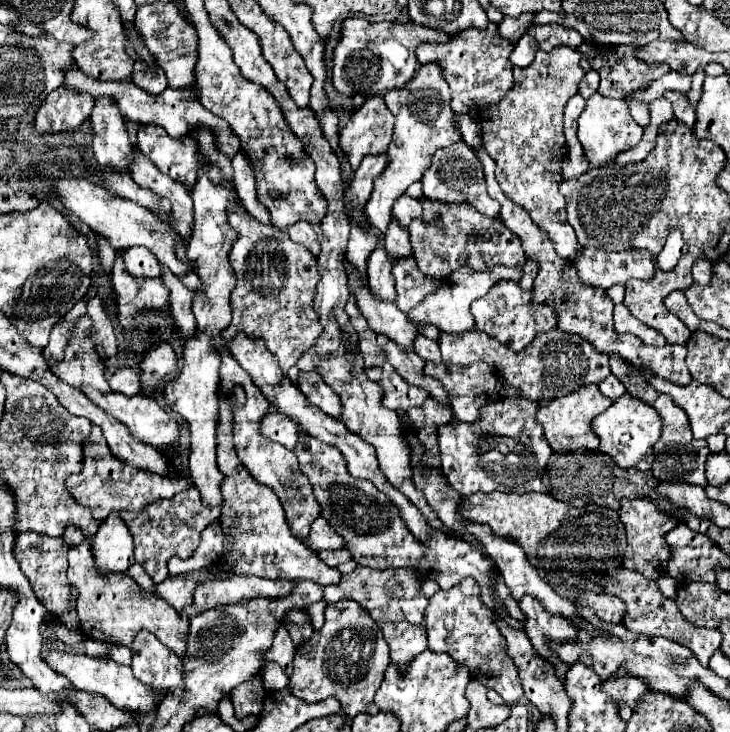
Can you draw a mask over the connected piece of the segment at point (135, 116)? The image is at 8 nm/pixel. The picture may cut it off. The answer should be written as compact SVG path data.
M74 69L74 73L66 73L66 85L64 87L70 87L70 89L82 91L82 93L90 93L92 97L108 95L114 101L118 101L118 107L120 107L122 115L126 115L126 119L138 121L138 123L144 123L144 125L164 127L166 133L170 137L174 137L174 139L186 137L196 127L208 127L216 135L216 139L220 141L222 153L228 159L232 159L240 151L240 139L230 129L230 125L226 125L226 121L222 121L220 117L214 117L208 109L202 109L202 105L198 103L198 99L192 97L190 89L170 89L170 87L166 87L160 95L148 95L144 89L136 87L134 83L122 83L122 81L120 83L118 81L104 83L104 81L94 81L92 77L86 77L80 69Z

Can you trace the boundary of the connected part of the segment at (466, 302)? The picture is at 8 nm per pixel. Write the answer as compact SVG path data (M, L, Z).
M496 265L496 267L486 269L486 271L474 271L472 267L460 267L454 273L450 273L450 277L446 277L442 281L442 285L436 289L436 293L426 295L414 309L410 309L408 319L410 319L410 323L416 325L416 329L420 329L422 325L434 325L442 333L470 331L474 327L474 317L470 313L470 303L476 301L478 297L482 297L486 291L490 291L490 287L496 285L500 279L518 281L520 277L522 277L522 267Z

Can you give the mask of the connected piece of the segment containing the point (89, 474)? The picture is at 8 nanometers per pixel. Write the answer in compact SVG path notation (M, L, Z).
M94 425L92 433L90 433L90 441L86 441L86 445L84 445L84 469L76 475L70 475L66 485L80 505L86 505L92 509L92 515L98 517L98 521L106 519L108 513L112 513L112 511L124 511L124 509L138 511L158 499L172 499L176 493L180 493L192 485L188 477L180 475L174 469L176 459L182 455L174 449L164 451L164 455L168 459L168 471L164 475L130 467L124 461L118 461L110 453L110 449L102 437L102 431Z

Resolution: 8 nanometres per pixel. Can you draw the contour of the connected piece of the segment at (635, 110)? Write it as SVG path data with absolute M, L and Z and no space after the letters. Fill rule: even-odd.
M631 102L629 110L633 119L641 126L645 127L650 121L649 107L646 103Z

